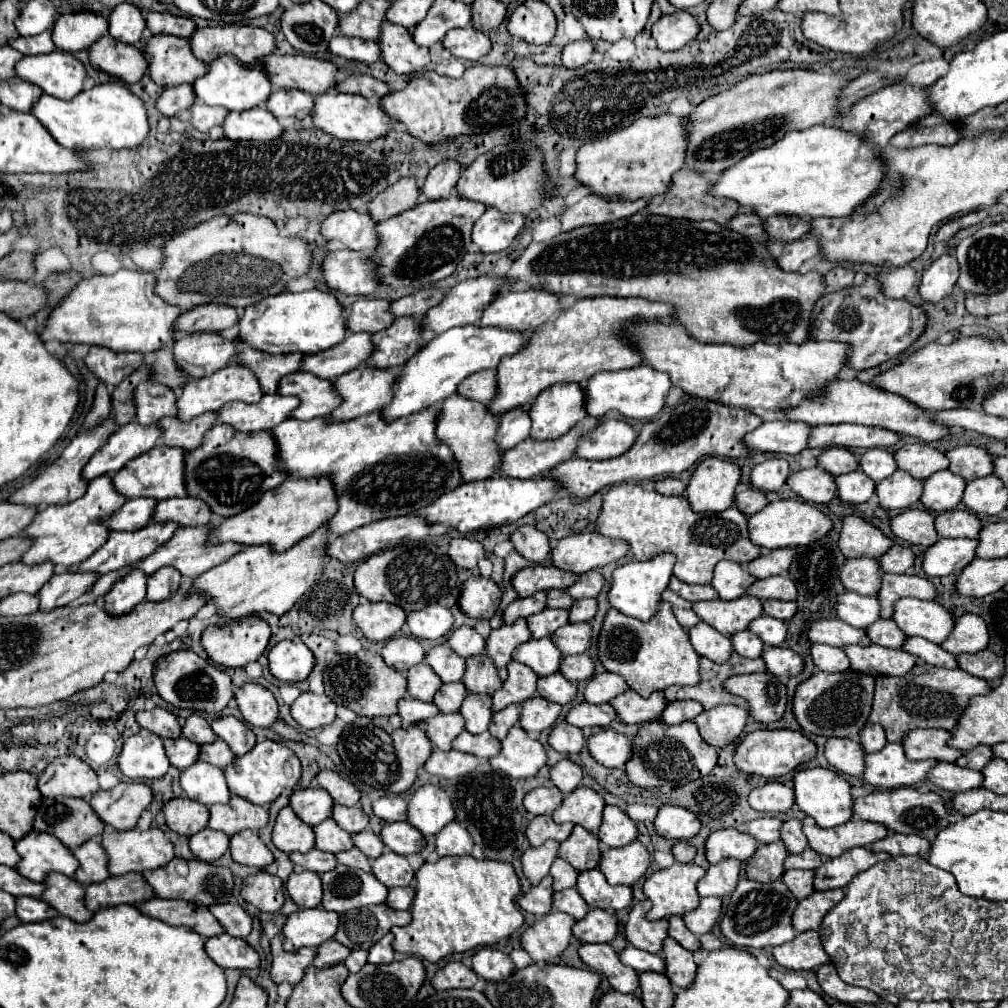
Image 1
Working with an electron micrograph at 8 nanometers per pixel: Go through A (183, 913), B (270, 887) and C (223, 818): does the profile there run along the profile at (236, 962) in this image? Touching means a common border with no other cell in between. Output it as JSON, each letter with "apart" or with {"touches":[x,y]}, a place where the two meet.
{"A":{"touches":[215,935]},"B":"apart","C":"apart"}

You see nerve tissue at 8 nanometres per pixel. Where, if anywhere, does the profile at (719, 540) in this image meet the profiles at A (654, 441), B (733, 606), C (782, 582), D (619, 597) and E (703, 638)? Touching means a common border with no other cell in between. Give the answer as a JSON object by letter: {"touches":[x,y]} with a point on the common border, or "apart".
{"A":{"touches":[624,482]},"B":"apart","C":"apart","D":{"touches":[658,554]},"E":"apart"}

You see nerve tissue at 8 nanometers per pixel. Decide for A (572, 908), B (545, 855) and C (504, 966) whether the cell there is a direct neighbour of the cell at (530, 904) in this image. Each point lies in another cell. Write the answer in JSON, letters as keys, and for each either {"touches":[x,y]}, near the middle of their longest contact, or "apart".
{"A":{"touches":[551,899]},"B":{"touches":[540,880]},"C":"apart"}

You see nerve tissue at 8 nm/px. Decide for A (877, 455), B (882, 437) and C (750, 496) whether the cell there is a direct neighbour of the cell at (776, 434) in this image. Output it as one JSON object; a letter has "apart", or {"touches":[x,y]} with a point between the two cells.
{"A":"apart","B":{"touches":[809,436]},"C":"apart"}

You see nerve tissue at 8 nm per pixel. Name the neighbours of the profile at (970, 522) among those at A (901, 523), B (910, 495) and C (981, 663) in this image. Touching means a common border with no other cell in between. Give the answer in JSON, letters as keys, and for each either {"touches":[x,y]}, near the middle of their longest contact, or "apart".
{"A":{"touches":[935,527]},"B":"apart","C":"apart"}

